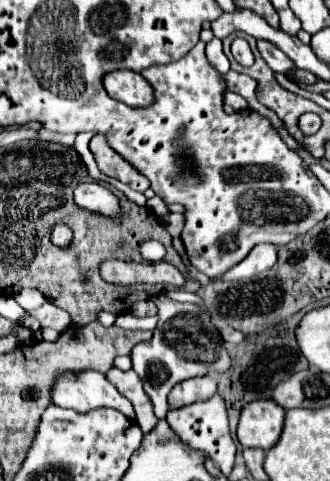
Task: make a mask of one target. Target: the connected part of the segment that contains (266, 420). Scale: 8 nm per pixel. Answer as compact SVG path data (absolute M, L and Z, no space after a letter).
M253 400L241 408L237 438L245 448L269 450L283 428L285 410L273 400Z

